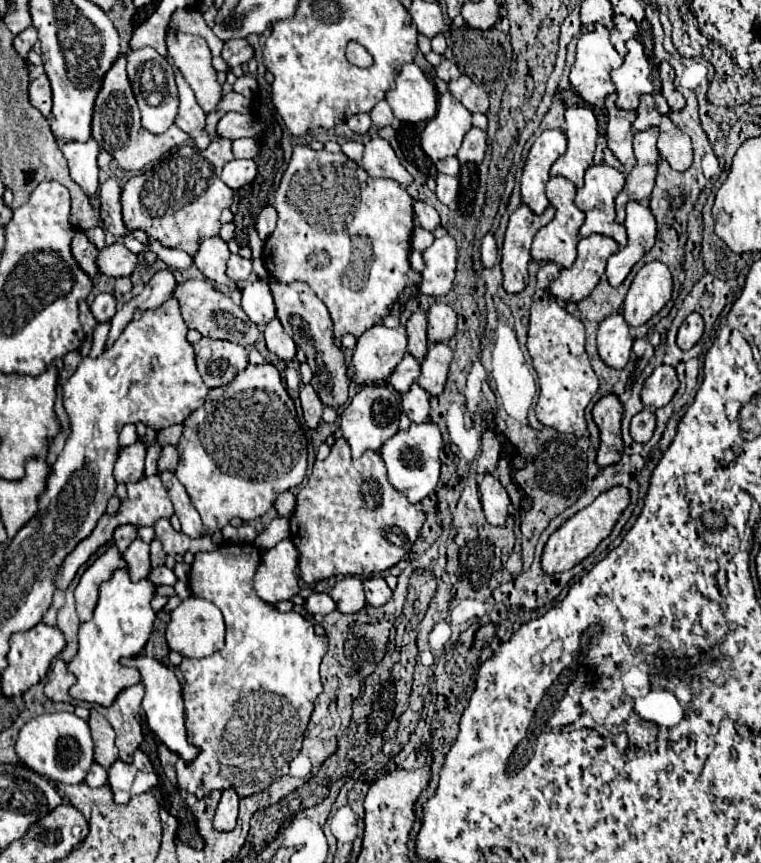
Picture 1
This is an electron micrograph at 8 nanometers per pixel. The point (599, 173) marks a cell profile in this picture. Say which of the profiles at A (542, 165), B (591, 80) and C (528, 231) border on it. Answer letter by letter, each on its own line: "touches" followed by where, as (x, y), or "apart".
A: apart
B: apart
C: apart

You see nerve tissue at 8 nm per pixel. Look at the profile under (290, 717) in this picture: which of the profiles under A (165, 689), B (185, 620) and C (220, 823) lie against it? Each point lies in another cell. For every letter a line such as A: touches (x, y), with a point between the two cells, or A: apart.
A: touches (187, 732)
B: touches (224, 626)
C: touches (234, 790)

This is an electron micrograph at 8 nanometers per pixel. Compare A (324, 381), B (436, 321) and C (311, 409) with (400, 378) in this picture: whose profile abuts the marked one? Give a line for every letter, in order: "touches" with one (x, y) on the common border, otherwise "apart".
A: apart
B: apart
C: apart

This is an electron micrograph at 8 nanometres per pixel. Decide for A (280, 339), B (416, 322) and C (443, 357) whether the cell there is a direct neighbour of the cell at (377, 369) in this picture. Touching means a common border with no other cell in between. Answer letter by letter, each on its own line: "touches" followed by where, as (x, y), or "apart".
A: apart
B: touches (407, 338)
C: apart

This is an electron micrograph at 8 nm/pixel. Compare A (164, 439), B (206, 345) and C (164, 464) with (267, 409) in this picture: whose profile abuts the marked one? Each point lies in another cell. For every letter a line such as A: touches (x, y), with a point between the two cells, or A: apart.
A: touches (179, 434)
B: touches (232, 379)
C: touches (178, 458)

